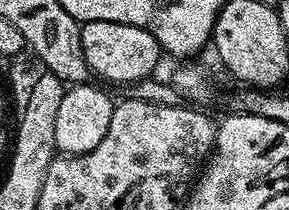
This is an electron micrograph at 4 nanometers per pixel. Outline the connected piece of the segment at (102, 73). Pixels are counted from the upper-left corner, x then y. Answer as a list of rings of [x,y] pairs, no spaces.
[[[86,20],[81,24],[81,41],[87,66],[94,77],[98,76],[98,81],[110,80],[111,83],[121,86],[134,84],[152,77],[157,72],[157,63],[163,59],[159,42],[151,33],[123,22]]]

